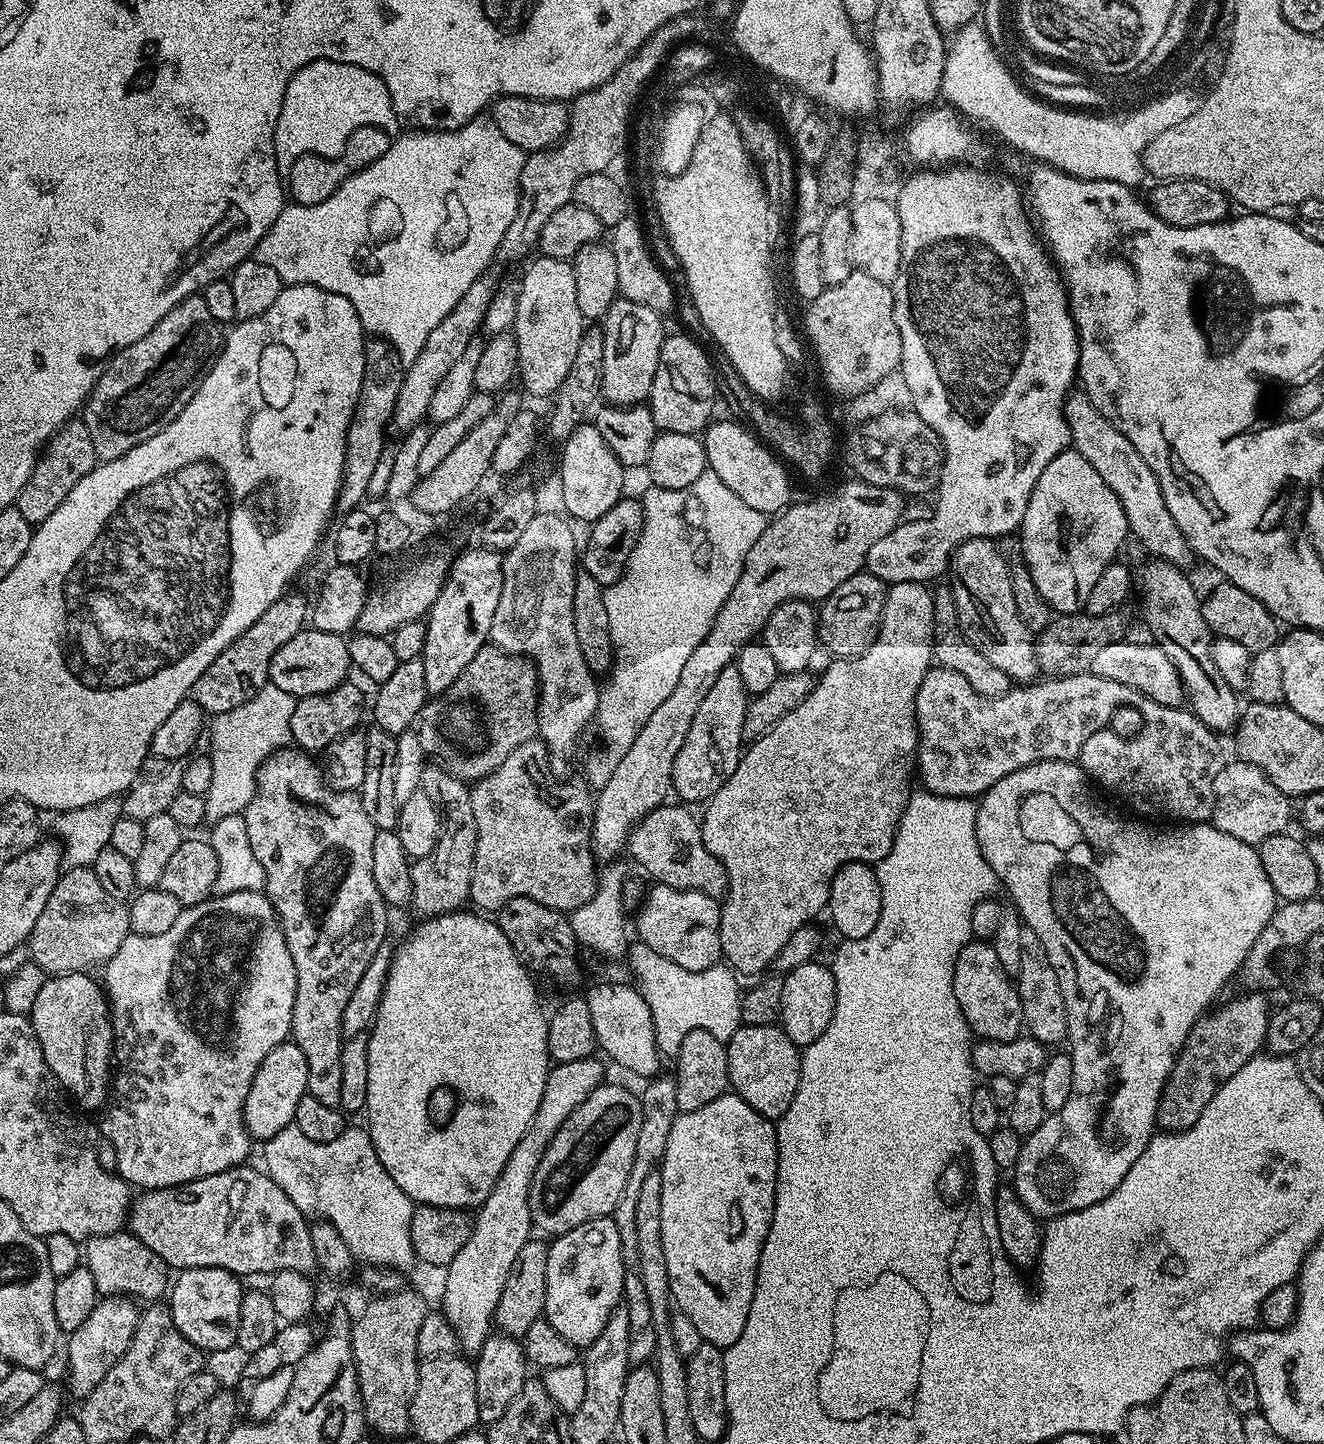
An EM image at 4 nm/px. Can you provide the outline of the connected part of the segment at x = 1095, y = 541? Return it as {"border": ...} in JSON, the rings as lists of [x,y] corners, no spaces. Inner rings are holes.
{"border":[[[1065,450],[1042,470],[1038,482],[1034,482],[1034,490],[1026,502],[1026,514],[1022,518],[1018,529],[1020,545],[1024,551],[1024,560],[1028,563],[1030,578],[1034,578],[1034,586],[1038,586],[1038,594],[1046,598],[1053,613],[1063,614],[1080,612],[1084,607],[1086,598],[1090,598],[1090,590],[1102,570],[1110,566],[1117,559],[1124,539],[1129,539],[1128,519],[1126,510],[1122,510],[1122,502],[1118,502],[1118,494],[1102,482],[1098,470],[1082,458],[1074,450]]]}

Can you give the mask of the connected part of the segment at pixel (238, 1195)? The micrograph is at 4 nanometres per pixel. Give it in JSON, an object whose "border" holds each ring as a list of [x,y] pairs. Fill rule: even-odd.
{"border":[[[241,1166],[210,1174],[178,1188],[144,1190],[133,1199],[126,1216],[126,1228],[137,1236],[169,1269],[214,1266],[230,1270],[235,1276],[247,1278],[259,1272],[275,1274],[293,1268],[296,1272],[312,1274],[317,1271],[314,1246],[310,1246],[310,1224],[304,1213],[286,1198],[286,1194],[259,1167]]]}

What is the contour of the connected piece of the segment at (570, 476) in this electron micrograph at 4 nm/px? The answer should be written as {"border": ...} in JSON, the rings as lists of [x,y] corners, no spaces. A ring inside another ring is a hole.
{"border":[[[592,422],[576,427],[563,441],[561,448],[558,473],[563,483],[565,513],[575,521],[591,524],[622,498],[622,476],[625,468],[606,446],[605,439]]]}

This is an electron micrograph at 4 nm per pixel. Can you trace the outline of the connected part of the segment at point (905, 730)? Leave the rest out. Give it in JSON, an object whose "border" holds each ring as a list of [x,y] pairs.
{"border":[[[918,582],[889,584],[884,603],[884,617],[876,641],[860,656],[833,659],[833,664],[813,683],[812,693],[802,702],[798,702],[798,706],[794,706],[794,710],[790,710],[790,714],[781,718],[769,732],[751,741],[743,749],[734,774],[730,774],[730,778],[726,778],[724,785],[707,801],[703,809],[704,816],[702,815],[700,820],[702,842],[706,842],[706,850],[710,850],[710,854],[714,854],[723,862],[728,879],[728,891],[724,893],[720,904],[722,956],[741,977],[755,977],[763,973],[763,968],[767,964],[769,967],[775,961],[778,950],[782,950],[782,946],[790,942],[790,934],[794,934],[794,930],[811,925],[815,921],[812,919],[827,909],[832,879],[842,866],[854,862],[875,866],[882,858],[886,858],[886,854],[890,854],[900,819],[908,805],[908,798],[914,791],[912,776],[914,780],[916,747],[920,741],[920,732],[916,728],[916,699],[918,686],[922,686],[922,678],[926,678],[928,669],[934,664],[935,639],[933,589],[928,584]]]}

